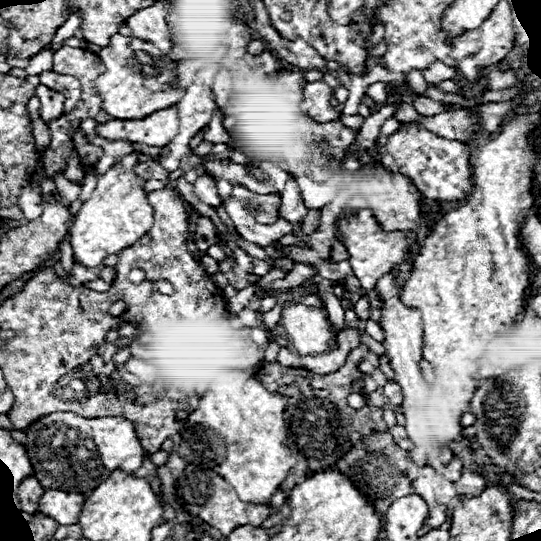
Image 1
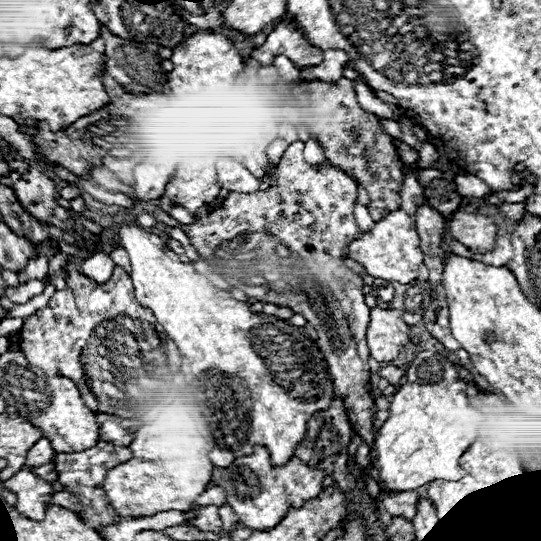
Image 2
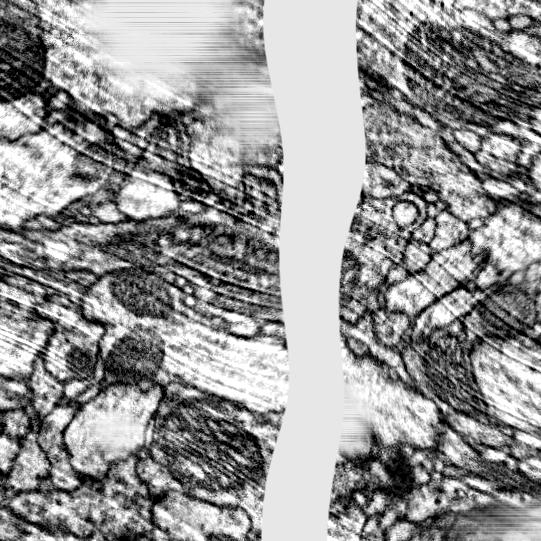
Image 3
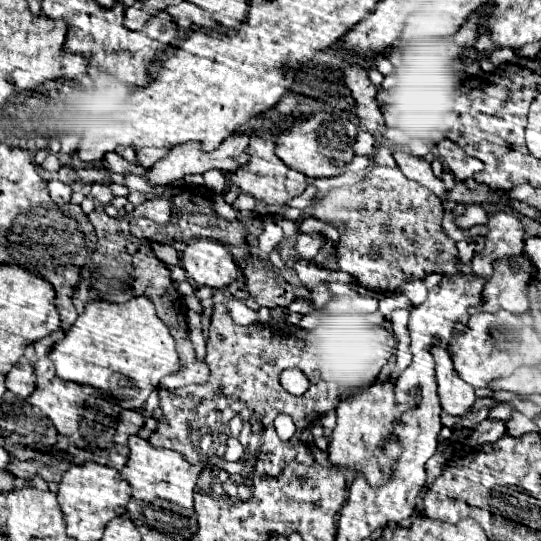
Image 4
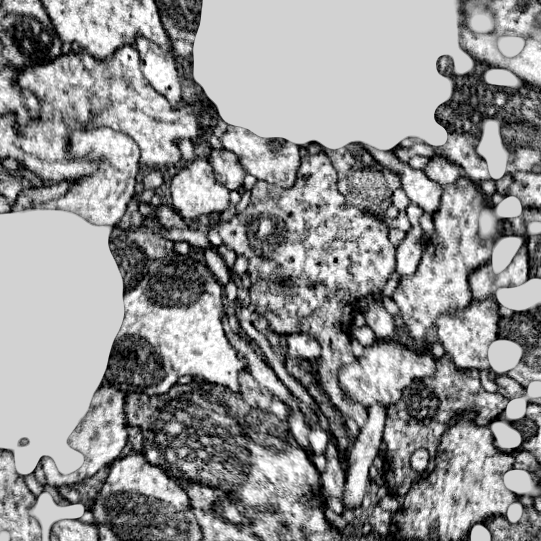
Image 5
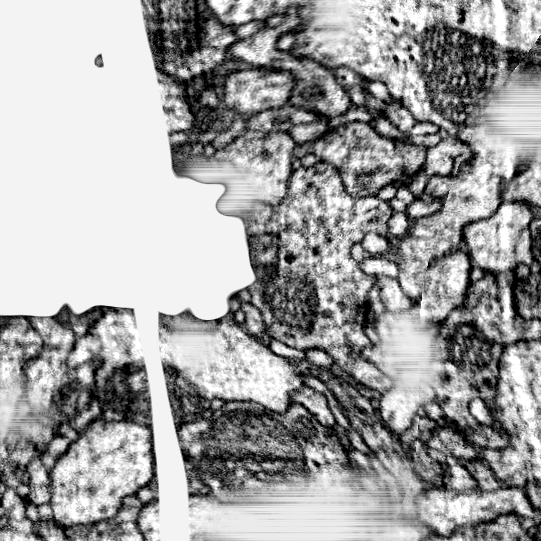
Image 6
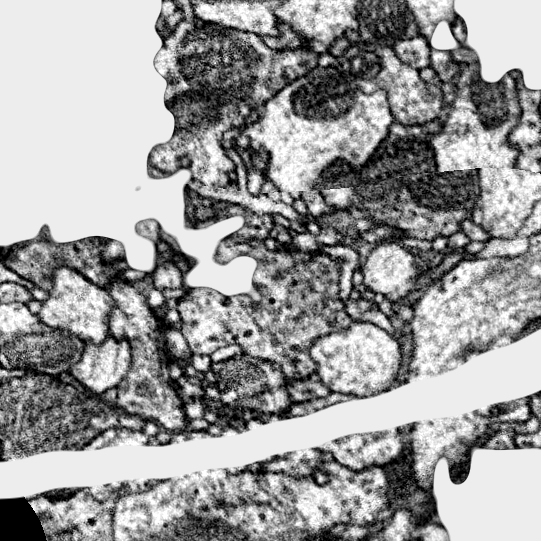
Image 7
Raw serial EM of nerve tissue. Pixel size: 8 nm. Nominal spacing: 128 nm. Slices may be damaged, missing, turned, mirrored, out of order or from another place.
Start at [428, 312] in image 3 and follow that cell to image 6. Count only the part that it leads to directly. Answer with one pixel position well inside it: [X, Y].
[400, 406]

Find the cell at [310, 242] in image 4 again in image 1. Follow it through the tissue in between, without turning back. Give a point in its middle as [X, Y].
[292, 208]

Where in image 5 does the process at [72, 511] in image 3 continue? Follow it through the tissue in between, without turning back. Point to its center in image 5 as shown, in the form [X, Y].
[83, 496]

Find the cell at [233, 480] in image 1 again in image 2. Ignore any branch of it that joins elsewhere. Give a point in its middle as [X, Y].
[244, 374]

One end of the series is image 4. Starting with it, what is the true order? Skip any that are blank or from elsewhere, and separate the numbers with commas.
4, 1, 7, 5, 6, 2, 3

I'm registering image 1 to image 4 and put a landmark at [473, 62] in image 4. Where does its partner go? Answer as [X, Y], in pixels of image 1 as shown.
[399, 10]

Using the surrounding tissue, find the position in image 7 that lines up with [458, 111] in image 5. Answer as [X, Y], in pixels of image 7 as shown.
[216, 519]

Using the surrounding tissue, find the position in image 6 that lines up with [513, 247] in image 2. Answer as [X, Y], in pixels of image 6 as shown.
[208, 58]

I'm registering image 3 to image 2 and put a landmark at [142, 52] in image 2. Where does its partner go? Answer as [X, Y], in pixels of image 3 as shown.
[518, 301]

